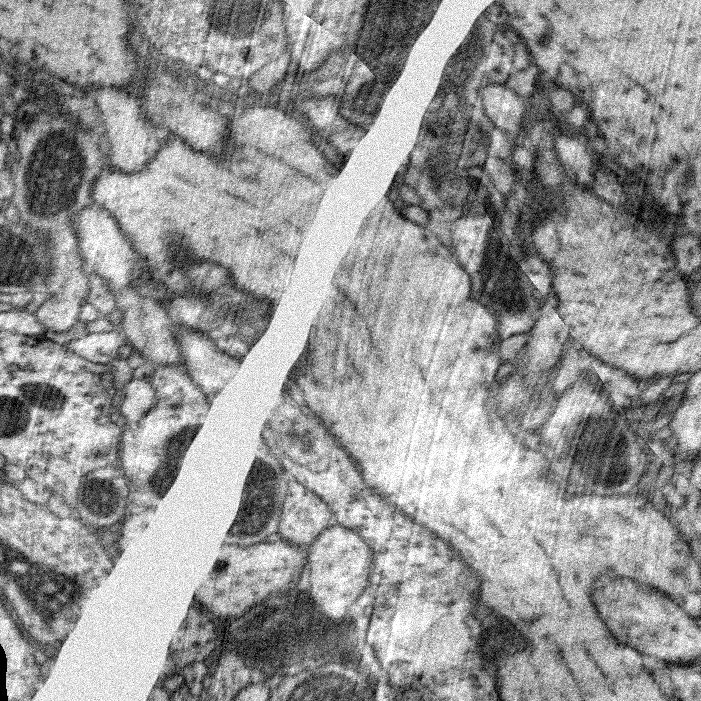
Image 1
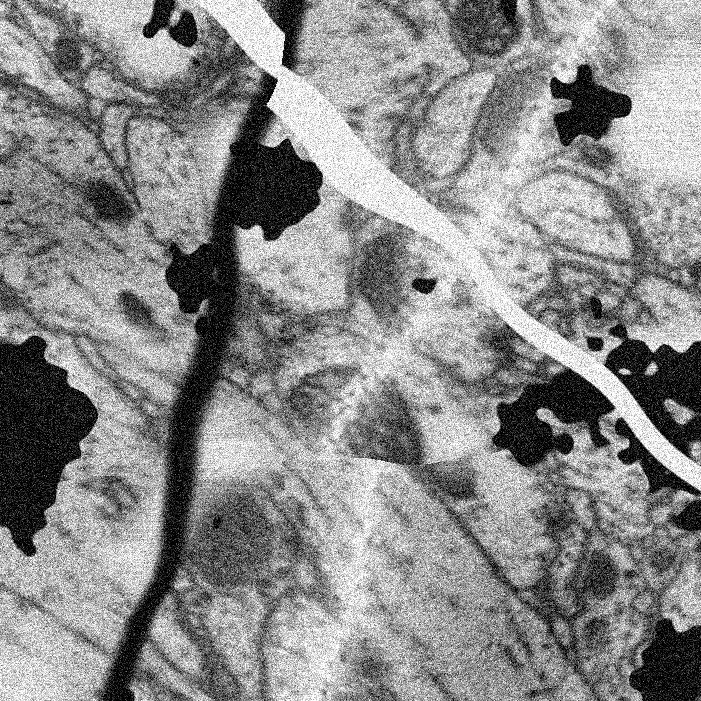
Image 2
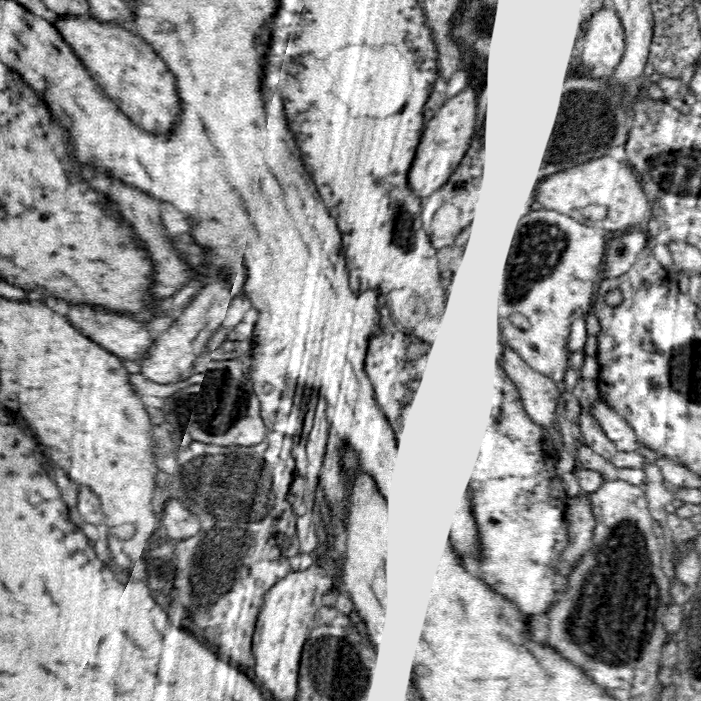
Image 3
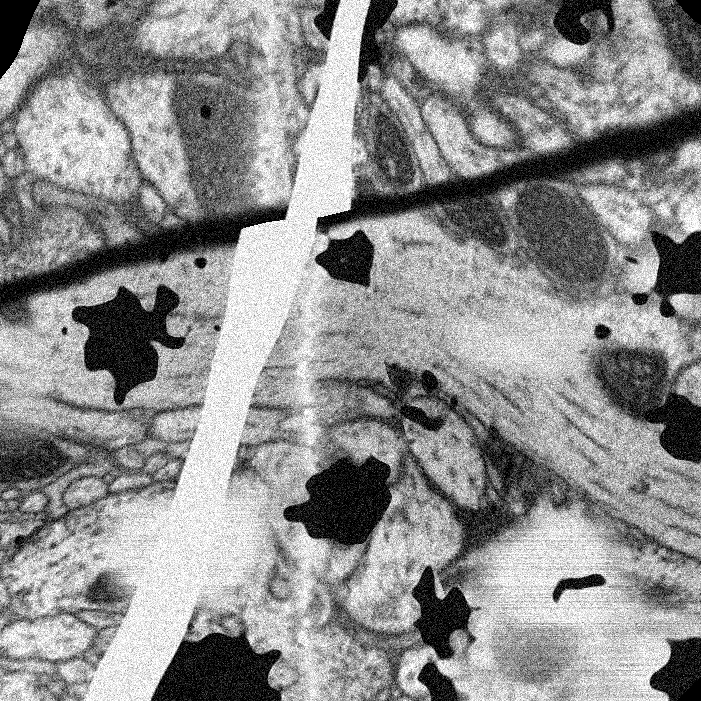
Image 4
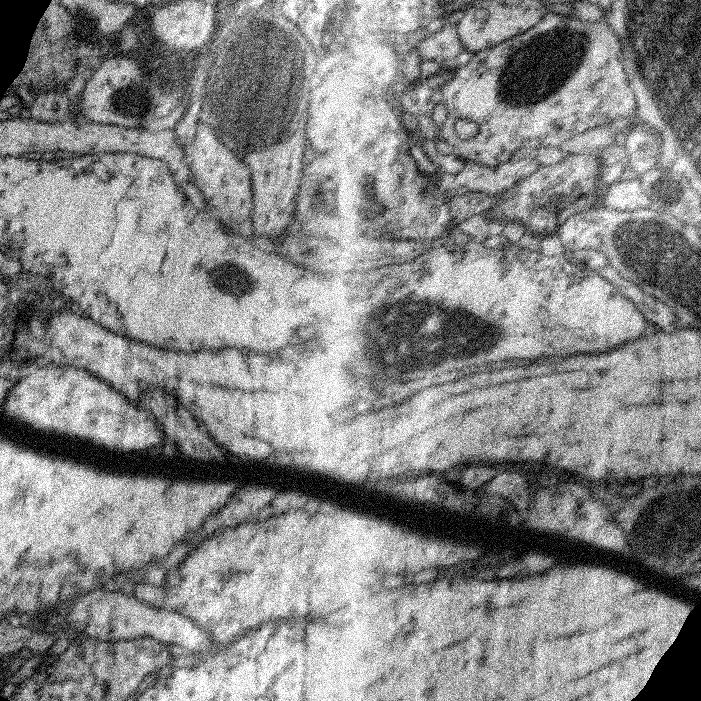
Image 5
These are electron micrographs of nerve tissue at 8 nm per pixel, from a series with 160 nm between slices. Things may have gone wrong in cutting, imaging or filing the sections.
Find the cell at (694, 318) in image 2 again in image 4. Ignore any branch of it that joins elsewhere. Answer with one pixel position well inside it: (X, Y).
(57, 636)

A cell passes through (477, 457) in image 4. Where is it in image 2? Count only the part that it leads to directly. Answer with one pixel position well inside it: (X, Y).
(445, 139)

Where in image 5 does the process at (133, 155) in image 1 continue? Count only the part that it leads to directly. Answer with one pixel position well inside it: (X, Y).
(450, 310)

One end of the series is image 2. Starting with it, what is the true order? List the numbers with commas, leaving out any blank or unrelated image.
2, 5, 3, 1, 4

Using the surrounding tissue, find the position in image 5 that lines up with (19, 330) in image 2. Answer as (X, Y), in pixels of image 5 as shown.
(195, 584)

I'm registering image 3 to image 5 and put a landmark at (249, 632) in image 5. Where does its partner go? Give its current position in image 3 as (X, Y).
(10, 400)

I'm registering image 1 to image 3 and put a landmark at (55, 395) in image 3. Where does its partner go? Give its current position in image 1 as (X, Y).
(619, 272)

